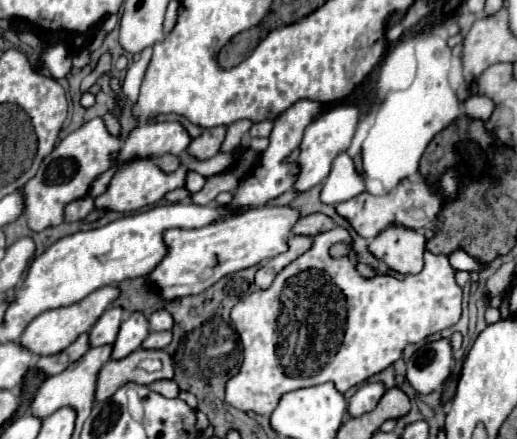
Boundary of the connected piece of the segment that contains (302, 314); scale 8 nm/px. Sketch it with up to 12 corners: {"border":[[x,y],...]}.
{"border":[[336,226],[232,308],[226,402],[362,384],[454,326],[448,256],[362,278]]}

